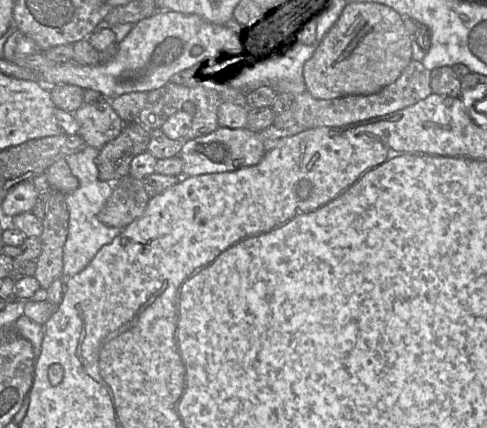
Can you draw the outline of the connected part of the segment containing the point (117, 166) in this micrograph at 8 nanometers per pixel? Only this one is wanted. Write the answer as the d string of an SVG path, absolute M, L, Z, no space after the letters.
M138 121L124 123L120 134L95 159L99 180L115 182L128 176L132 159L147 151L149 142L150 132Z

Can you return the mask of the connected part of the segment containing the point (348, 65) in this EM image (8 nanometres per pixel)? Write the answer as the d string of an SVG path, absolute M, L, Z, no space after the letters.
M348 2L338 21L323 38L312 57L305 62L303 80L307 91L317 99L371 95L394 83L412 60L410 35L398 12L379 3Z

